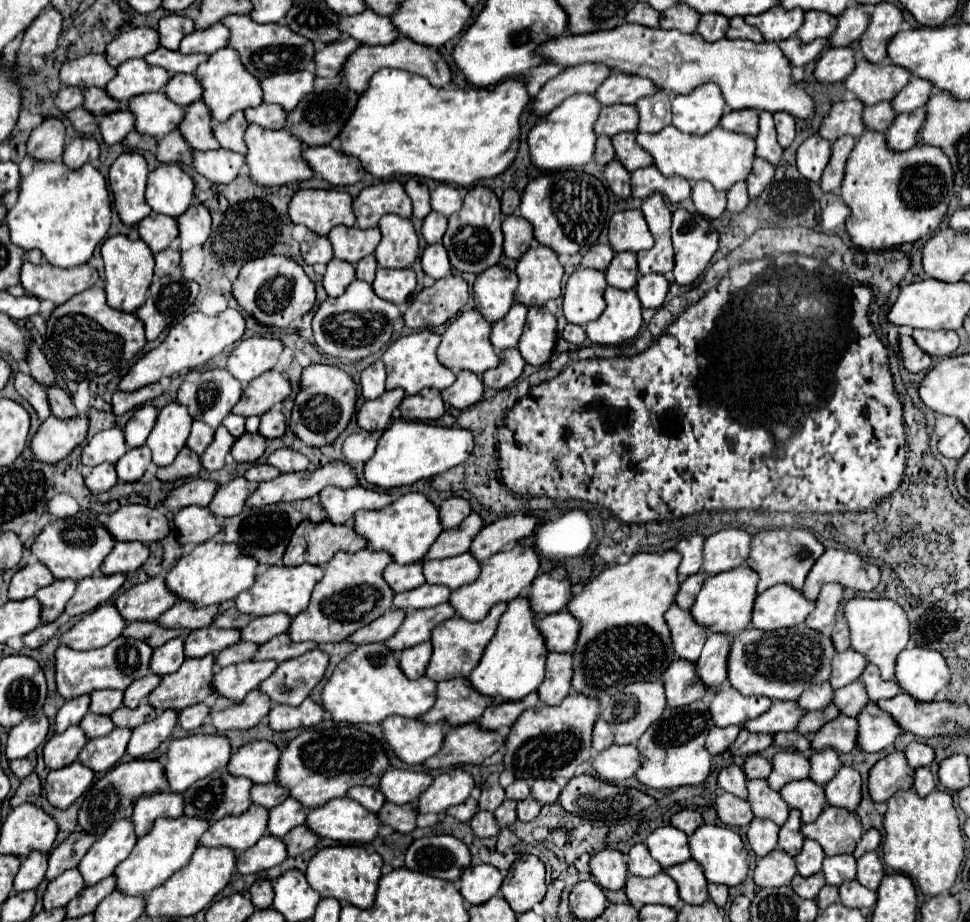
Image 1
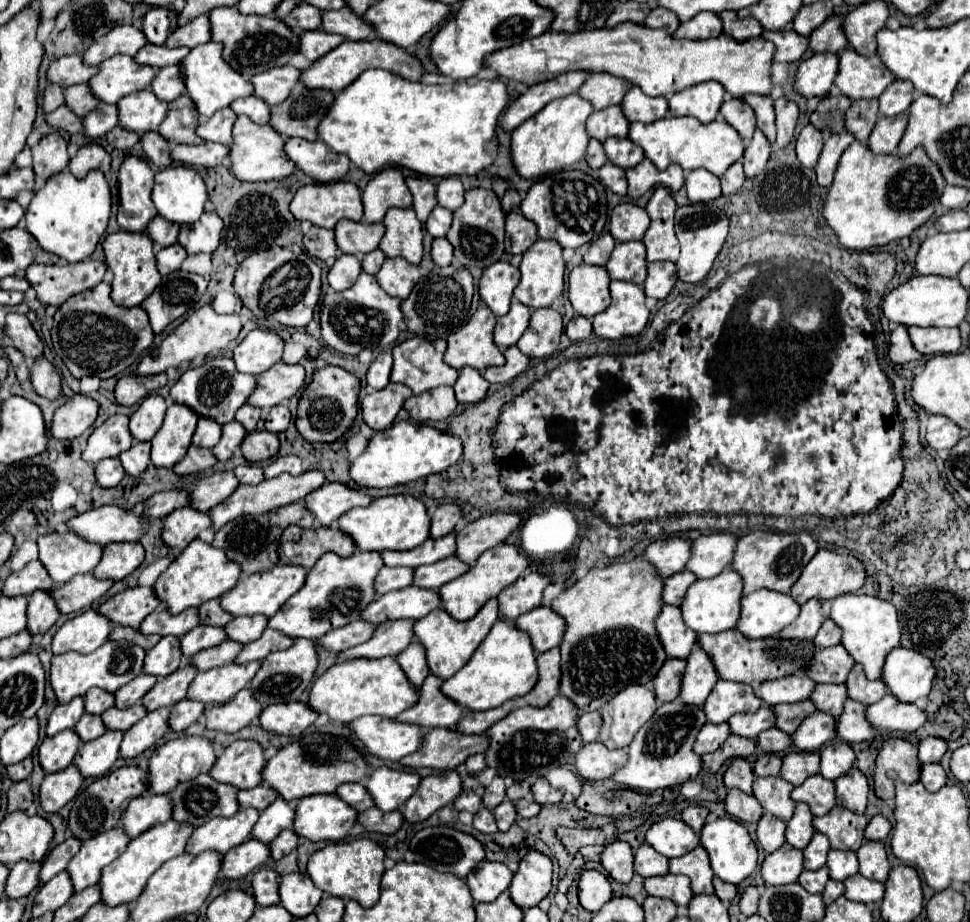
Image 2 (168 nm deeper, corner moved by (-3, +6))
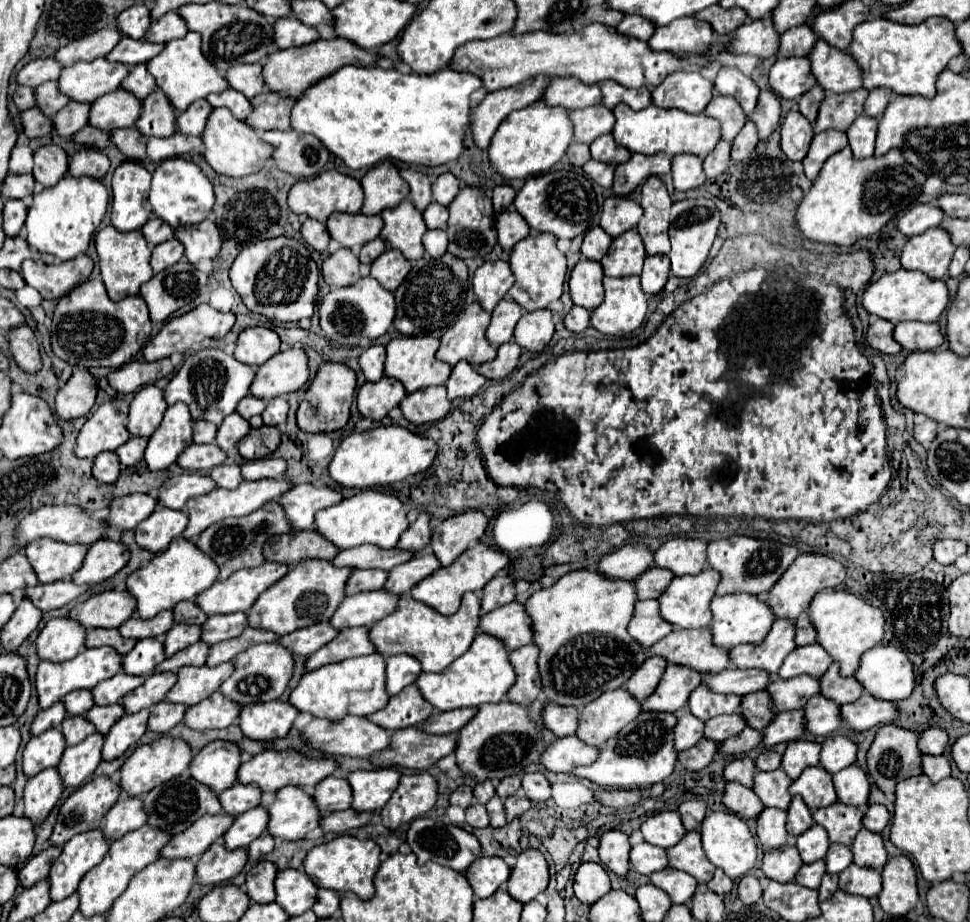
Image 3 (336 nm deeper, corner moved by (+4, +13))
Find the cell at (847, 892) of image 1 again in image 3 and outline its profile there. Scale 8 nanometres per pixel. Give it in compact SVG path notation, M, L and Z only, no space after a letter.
M849 865L841 875L839 875L839 887L851 895L861 895L861 893L871 893L863 897L875 897L881 893L881 873L877 869L869 867L859 867L859 865Z

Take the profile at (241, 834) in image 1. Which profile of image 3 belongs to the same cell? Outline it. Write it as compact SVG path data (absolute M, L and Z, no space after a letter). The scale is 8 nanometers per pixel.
M203 815L197 819L187 831L173 835L169 843L161 849L161 857L165 859L197 859L203 851L211 847L211 843L219 841L221 835L229 829L235 817L231 815Z

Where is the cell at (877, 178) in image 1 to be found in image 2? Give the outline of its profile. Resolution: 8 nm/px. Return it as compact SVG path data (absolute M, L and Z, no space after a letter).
M854 140L838 164L830 186L824 218L834 228L840 244L850 250L868 250L886 246L914 234L934 214L946 180L940 166L918 146L910 156L874 154L866 144Z

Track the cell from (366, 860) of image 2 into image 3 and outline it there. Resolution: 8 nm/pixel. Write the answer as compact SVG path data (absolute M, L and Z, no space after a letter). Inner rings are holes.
M339 835L337 839L317 845L313 847L307 857L305 857L305 873L313 879L313 883L317 887L323 889L333 889L339 893L345 891L353 891L359 899L367 901L375 895L375 887L373 887L373 877L379 869L379 845L371 839L357 839L353 835ZM349 885L349 887L345 887Z

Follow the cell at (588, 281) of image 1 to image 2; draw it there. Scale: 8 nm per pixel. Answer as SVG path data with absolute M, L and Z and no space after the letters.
M576 266L568 276L568 296L576 314L592 318L604 312L610 302L608 284L610 276L604 266Z

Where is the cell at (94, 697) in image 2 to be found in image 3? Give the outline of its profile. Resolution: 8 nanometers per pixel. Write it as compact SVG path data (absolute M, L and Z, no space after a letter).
M71 691L69 695L65 695L63 705L69 715L85 715L89 707L93 707L95 703L91 697L91 691Z

